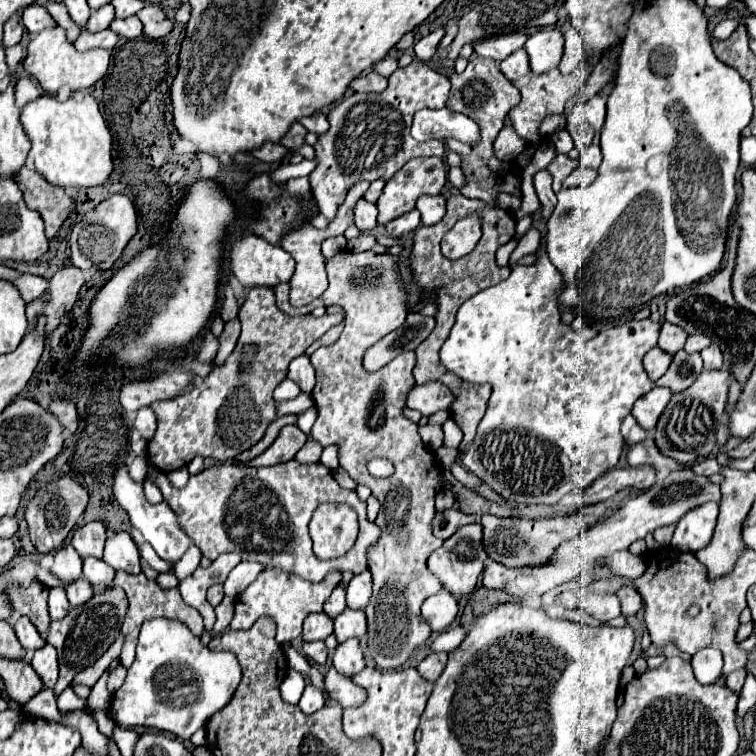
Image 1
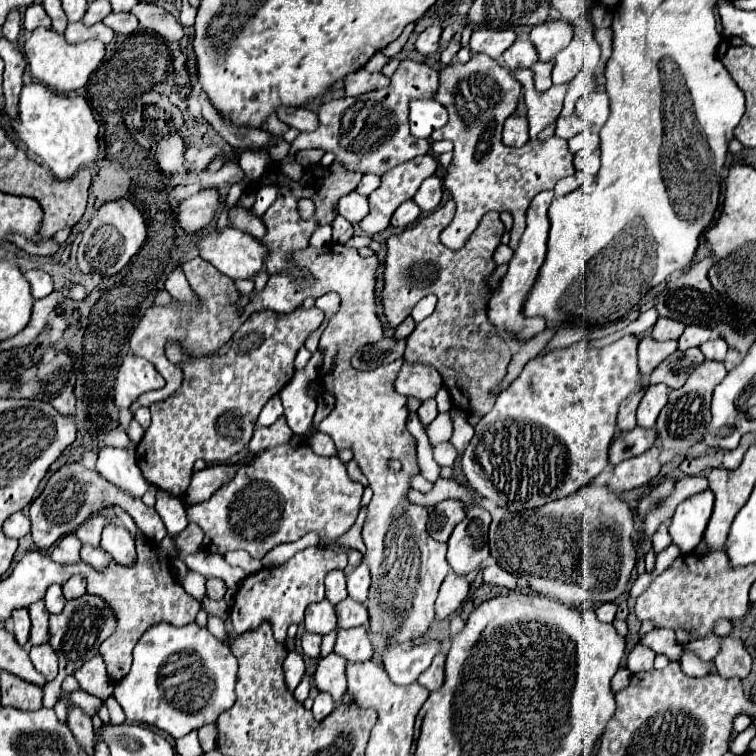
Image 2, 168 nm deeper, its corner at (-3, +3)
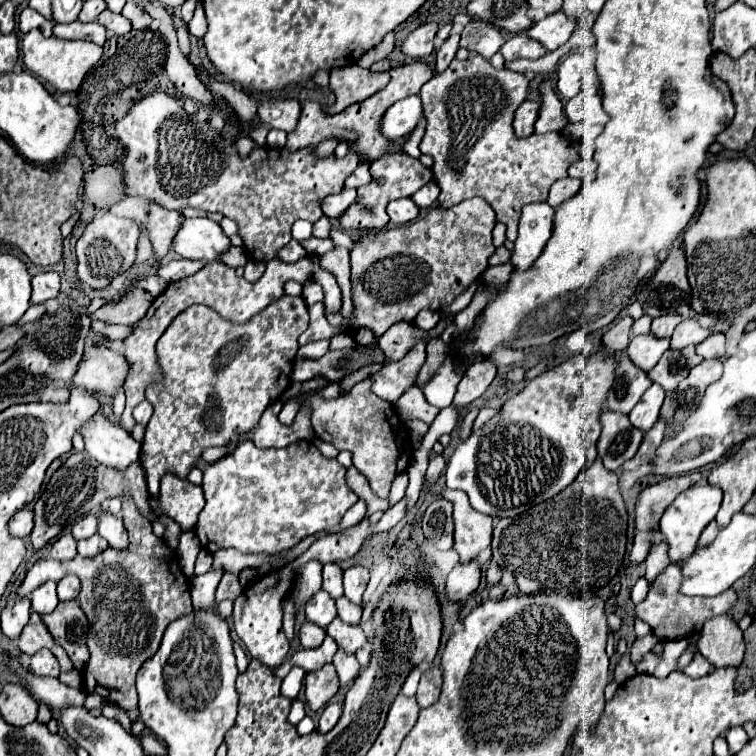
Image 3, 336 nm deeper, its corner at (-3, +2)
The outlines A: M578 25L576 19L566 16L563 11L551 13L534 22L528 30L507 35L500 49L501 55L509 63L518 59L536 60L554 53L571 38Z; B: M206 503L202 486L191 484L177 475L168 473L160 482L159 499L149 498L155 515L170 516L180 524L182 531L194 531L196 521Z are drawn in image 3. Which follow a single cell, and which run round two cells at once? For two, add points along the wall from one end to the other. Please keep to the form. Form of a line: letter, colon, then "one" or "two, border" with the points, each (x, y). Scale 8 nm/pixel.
A: two, border (526, 31), (532, 39), (536, 39), (548, 52)
B: one

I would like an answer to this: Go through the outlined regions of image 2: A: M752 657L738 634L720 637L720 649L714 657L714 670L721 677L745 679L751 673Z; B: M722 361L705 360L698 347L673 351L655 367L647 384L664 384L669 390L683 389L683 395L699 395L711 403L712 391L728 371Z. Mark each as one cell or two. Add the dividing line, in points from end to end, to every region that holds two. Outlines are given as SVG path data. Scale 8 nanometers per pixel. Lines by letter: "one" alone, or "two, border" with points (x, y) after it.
A: one
B: two, border (705, 360), (688, 376), (682, 387)

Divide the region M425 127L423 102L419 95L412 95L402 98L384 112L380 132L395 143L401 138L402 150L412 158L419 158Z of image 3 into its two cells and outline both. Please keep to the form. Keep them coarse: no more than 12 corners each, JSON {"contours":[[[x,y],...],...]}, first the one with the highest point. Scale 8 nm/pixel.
{"contours":[[[419,95],[384,112],[380,132],[404,142],[424,120]],[[426,121],[402,142],[402,150],[412,158],[422,155],[420,142]]]}

